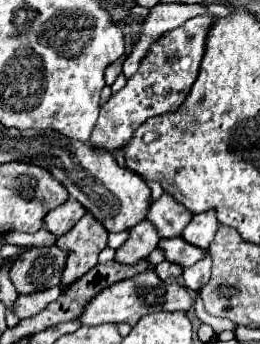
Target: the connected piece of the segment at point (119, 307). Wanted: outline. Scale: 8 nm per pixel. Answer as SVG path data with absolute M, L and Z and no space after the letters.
M153 269L139 273L131 279L123 279L121 283L113 283L105 287L99 295L95 295L77 317L81 325L101 325L101 323L129 323L135 325L141 317L155 313L155 311L187 311L191 307L191 297L185 287L171 283L165 285Z

